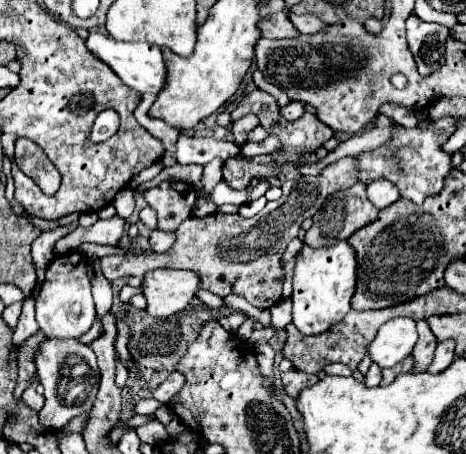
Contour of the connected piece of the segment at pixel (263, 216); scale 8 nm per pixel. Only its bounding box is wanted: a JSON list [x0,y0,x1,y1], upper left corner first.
[100,156,358,308]

